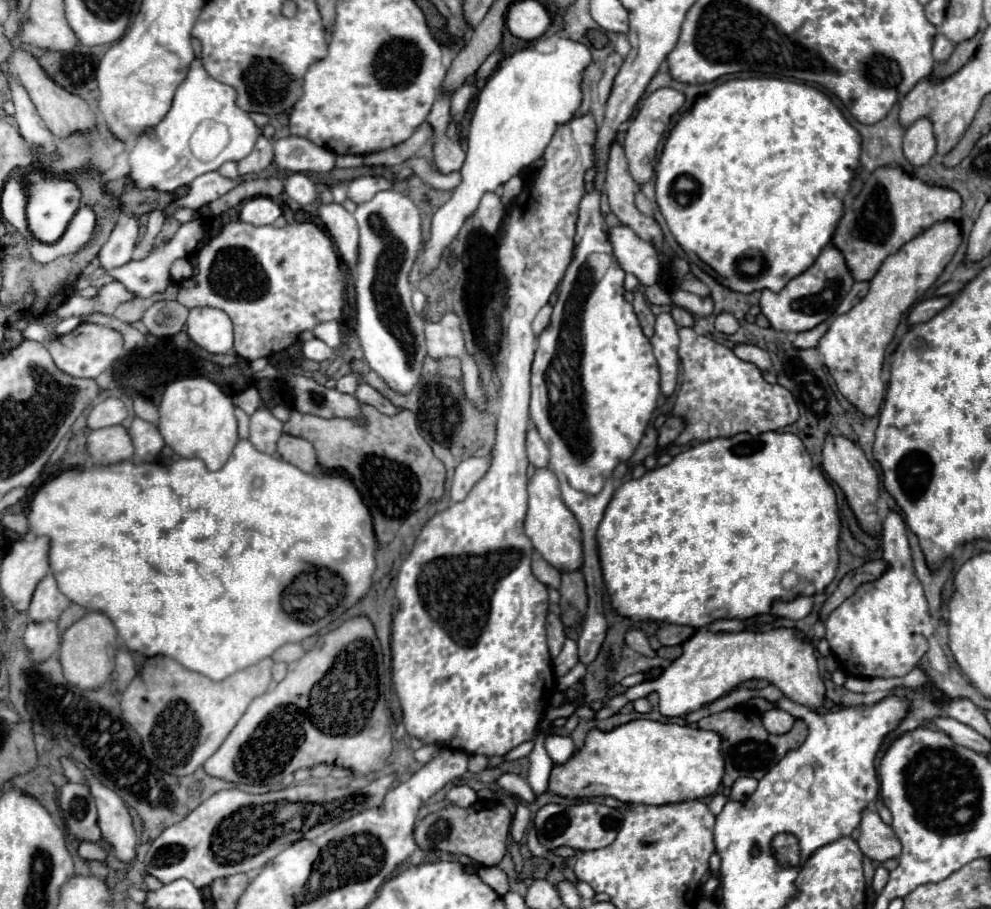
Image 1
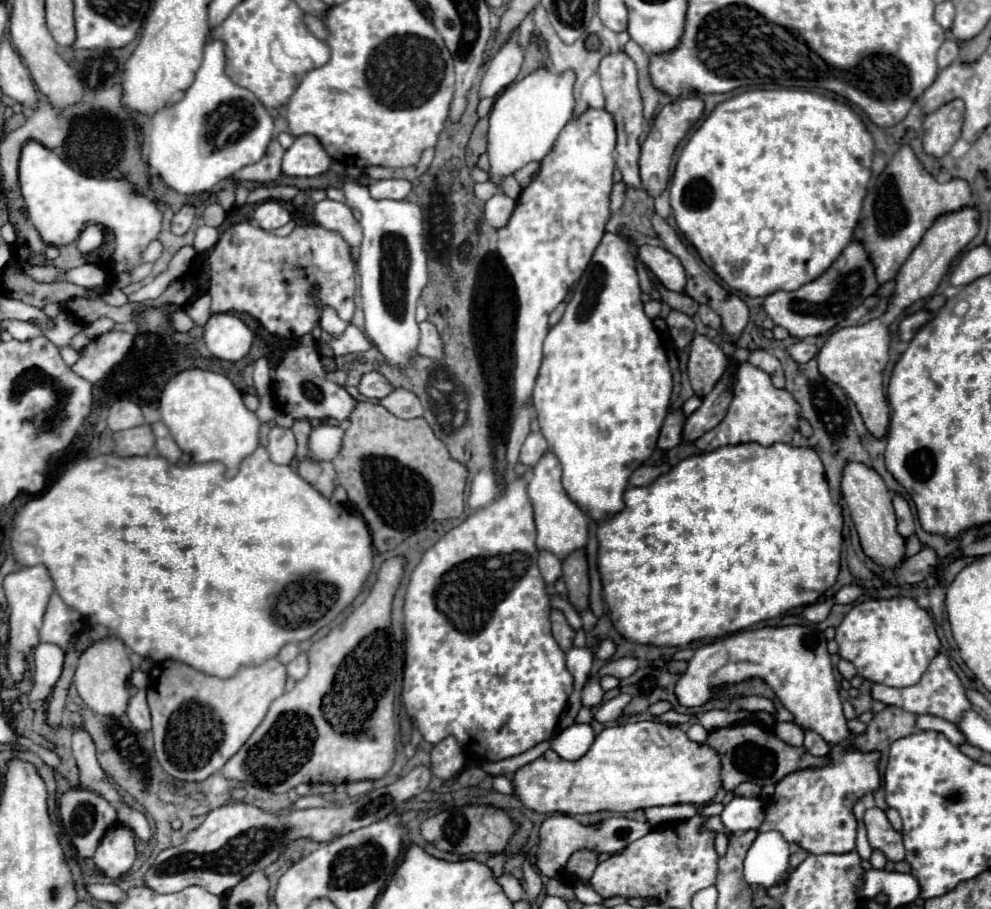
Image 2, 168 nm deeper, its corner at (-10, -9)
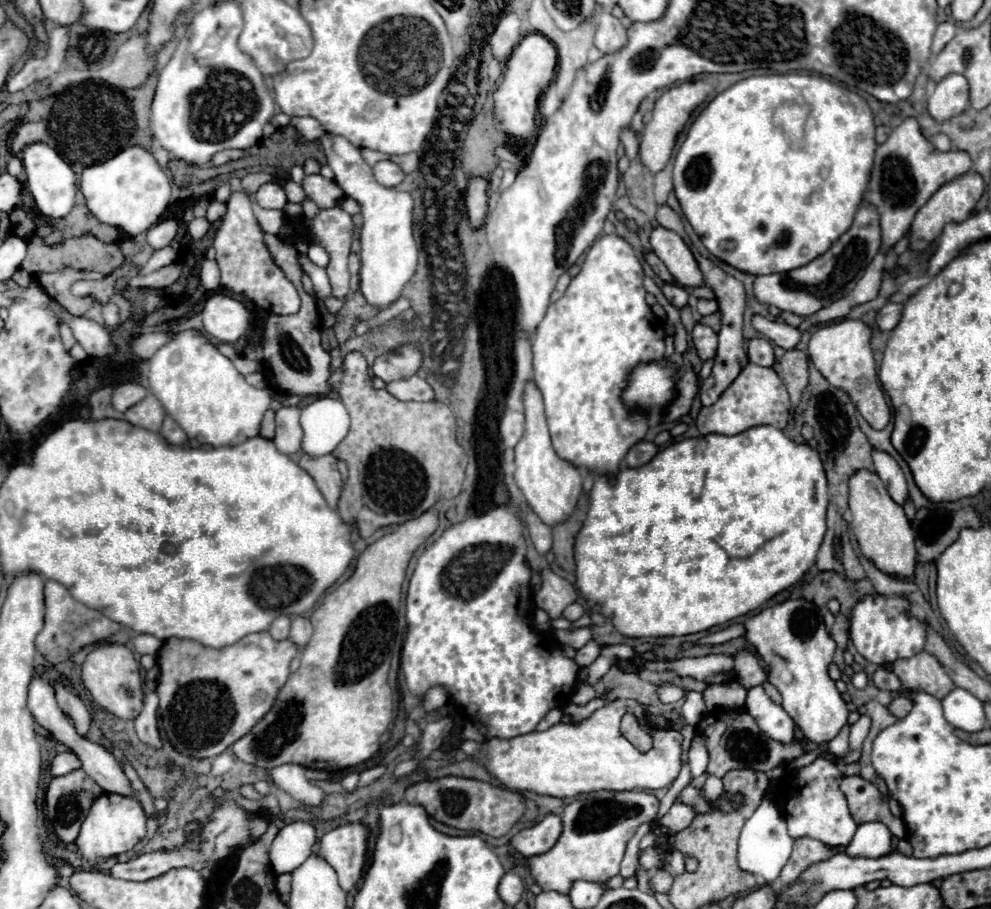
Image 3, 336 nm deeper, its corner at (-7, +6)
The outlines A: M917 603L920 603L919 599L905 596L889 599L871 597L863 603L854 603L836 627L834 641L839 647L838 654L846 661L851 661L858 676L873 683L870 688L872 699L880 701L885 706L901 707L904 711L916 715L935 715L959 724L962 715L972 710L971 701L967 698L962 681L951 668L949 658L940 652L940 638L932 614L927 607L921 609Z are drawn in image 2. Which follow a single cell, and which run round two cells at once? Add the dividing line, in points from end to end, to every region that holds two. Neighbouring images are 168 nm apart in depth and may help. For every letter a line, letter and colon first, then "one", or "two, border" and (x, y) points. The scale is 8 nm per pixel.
A: two, border (940, 652), (930, 661), (919, 680), (914, 684), (902, 687), (881, 683), (873, 684)

